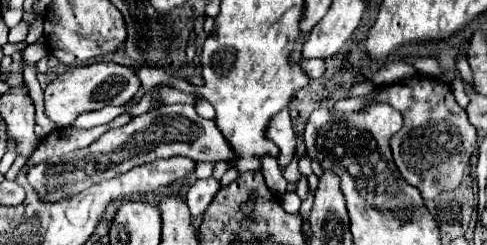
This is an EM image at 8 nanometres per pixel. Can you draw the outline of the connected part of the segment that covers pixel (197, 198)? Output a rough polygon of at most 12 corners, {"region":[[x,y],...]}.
{"region":[[214,177],[198,179],[186,203],[194,217],[208,209],[222,187]]}

